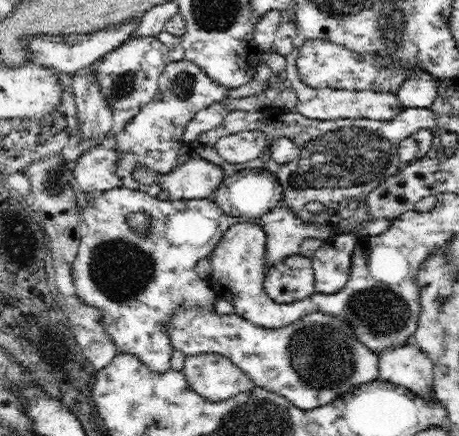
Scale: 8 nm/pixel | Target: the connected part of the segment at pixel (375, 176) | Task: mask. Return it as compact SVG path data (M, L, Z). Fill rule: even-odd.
M276 106L257 112L234 110L230 111L216 128L200 134L194 150L197 156L222 167L224 177L233 176L247 168L275 172L283 189L282 205L292 208L303 222L315 223L319 219L323 222L340 224L356 212L360 202L365 202L370 192L379 186L380 182L400 170L397 153L400 141L422 128L437 131L437 124L438 115L430 107L425 109L405 107L393 119L377 121L370 118L316 120L303 117L298 111L286 111ZM258 129L266 134L267 140L265 149L258 158L234 164L217 153L215 143L221 137ZM280 136L289 138L298 146L300 152L296 160L278 164L272 159L270 142ZM313 201L324 205L324 210L316 215L306 209L306 204Z

